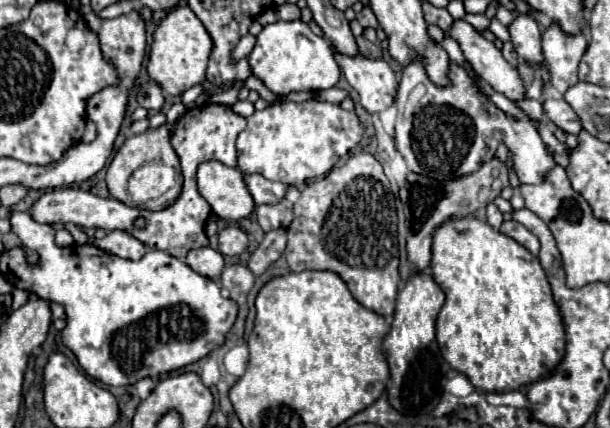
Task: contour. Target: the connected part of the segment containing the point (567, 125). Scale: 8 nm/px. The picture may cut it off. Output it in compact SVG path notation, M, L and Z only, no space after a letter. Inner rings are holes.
M546 98L542 102L542 110L544 114L564 132L568 134L578 134L582 130L580 118L576 116L576 112L568 106L568 102L564 100L554 100L554 98Z

